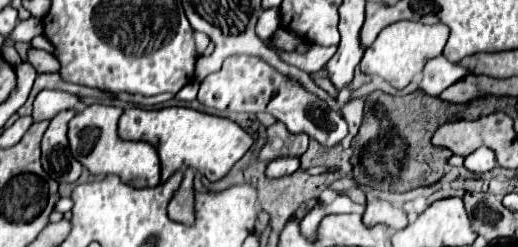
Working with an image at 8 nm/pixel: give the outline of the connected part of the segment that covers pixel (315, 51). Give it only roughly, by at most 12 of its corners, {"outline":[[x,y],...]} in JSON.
{"outline":[[308,44],[306,52],[280,52],[304,72],[318,72],[337,46]]}

